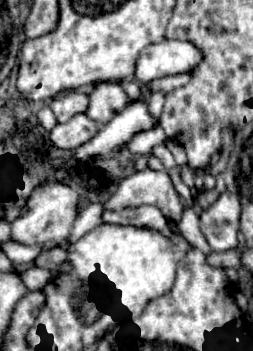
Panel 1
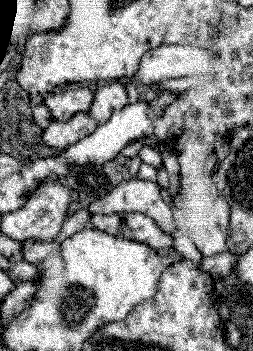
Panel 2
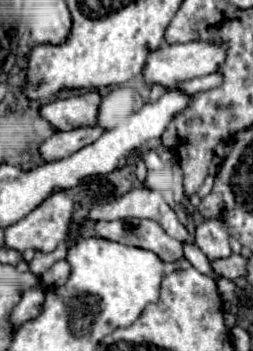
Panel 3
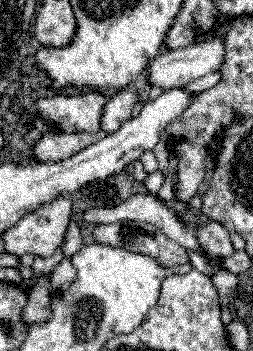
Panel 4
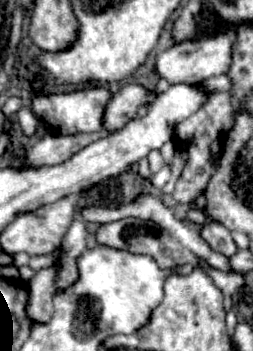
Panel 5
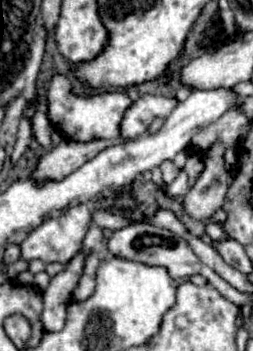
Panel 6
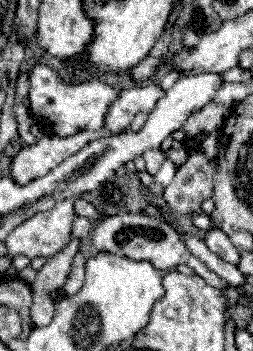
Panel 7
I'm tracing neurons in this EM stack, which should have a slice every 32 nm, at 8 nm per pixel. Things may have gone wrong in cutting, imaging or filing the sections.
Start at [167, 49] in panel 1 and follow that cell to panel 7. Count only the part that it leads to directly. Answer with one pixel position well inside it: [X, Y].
[218, 52]

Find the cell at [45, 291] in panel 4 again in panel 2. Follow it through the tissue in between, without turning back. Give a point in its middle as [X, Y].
[19, 301]

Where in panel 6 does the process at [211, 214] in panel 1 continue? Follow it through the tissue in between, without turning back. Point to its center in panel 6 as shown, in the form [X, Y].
[233, 252]

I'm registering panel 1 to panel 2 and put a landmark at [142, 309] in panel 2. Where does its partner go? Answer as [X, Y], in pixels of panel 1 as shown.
[158, 306]

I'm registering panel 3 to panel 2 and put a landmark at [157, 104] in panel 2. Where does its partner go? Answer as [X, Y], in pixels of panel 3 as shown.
[160, 110]

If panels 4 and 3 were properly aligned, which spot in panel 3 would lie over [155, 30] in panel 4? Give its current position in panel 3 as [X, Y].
[156, 21]

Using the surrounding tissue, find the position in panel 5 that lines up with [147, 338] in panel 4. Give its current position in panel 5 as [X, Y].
[149, 340]

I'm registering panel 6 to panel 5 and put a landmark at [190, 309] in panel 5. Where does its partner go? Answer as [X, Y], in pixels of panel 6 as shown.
[201, 319]

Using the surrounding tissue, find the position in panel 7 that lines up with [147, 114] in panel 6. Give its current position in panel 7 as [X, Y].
[129, 105]

